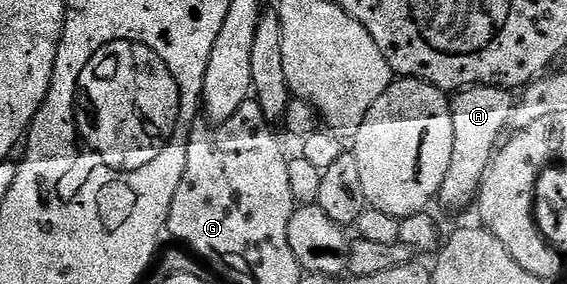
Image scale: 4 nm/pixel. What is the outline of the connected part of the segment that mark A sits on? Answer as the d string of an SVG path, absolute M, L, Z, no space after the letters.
M474 85L459 90L451 98L450 104L454 119L454 152L450 158L450 167L446 170L446 179L442 179L438 201L448 209L464 209L475 202L482 175L492 162L492 154L501 144L500 135L504 128L509 128L514 97L509 90L499 85Z

